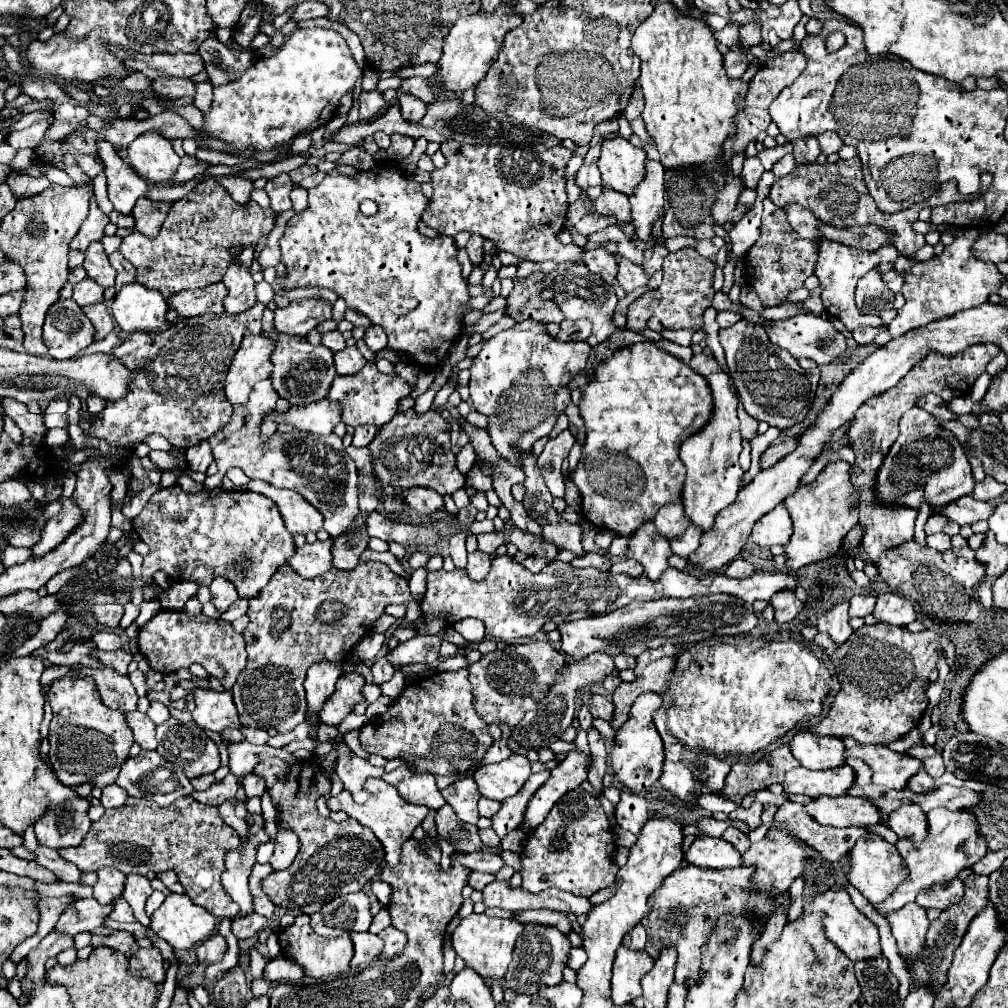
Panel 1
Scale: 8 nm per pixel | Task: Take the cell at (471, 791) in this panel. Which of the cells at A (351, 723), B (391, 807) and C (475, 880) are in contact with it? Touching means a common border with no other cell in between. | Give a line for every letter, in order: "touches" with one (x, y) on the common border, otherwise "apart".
A: apart
B: apart
C: apart

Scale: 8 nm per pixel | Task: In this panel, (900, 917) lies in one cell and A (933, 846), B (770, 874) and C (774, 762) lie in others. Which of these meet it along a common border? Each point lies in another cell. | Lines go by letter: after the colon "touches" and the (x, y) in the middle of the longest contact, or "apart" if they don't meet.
A: touches (899, 908)
B: apart
C: apart

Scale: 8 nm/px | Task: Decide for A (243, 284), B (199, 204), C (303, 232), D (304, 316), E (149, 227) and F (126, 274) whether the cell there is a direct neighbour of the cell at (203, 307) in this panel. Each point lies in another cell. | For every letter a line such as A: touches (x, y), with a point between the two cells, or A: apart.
A: touches (225, 296)
B: touches (194, 289)
C: apart
D: apart
E: apart
F: apart

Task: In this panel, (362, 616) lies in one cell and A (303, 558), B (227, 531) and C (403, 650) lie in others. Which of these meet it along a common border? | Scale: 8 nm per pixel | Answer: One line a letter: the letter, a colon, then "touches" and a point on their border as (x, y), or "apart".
A: touches (306, 577)
B: touches (268, 581)
C: apart

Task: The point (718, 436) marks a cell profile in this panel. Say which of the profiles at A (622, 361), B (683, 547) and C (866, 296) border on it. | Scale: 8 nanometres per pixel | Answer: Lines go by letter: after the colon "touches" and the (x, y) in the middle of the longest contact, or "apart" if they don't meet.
A: touches (699, 430)
B: touches (696, 527)
C: apart

